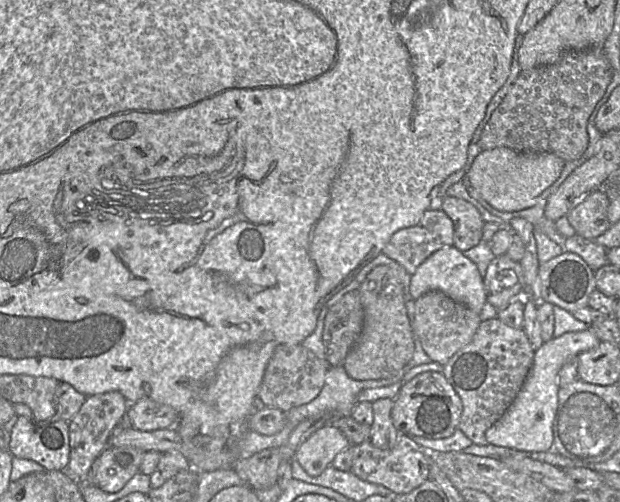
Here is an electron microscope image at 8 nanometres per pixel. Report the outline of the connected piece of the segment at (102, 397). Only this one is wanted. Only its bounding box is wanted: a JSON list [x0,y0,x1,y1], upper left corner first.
[64,391,129,482]

